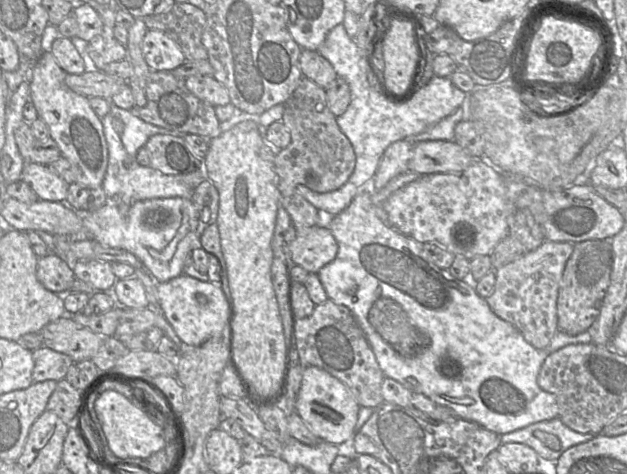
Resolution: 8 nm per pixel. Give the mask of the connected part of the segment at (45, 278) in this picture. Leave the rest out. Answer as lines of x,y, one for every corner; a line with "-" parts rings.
54,253
40,257
36,276
39,282
57,295
65,295
75,280
73,270

